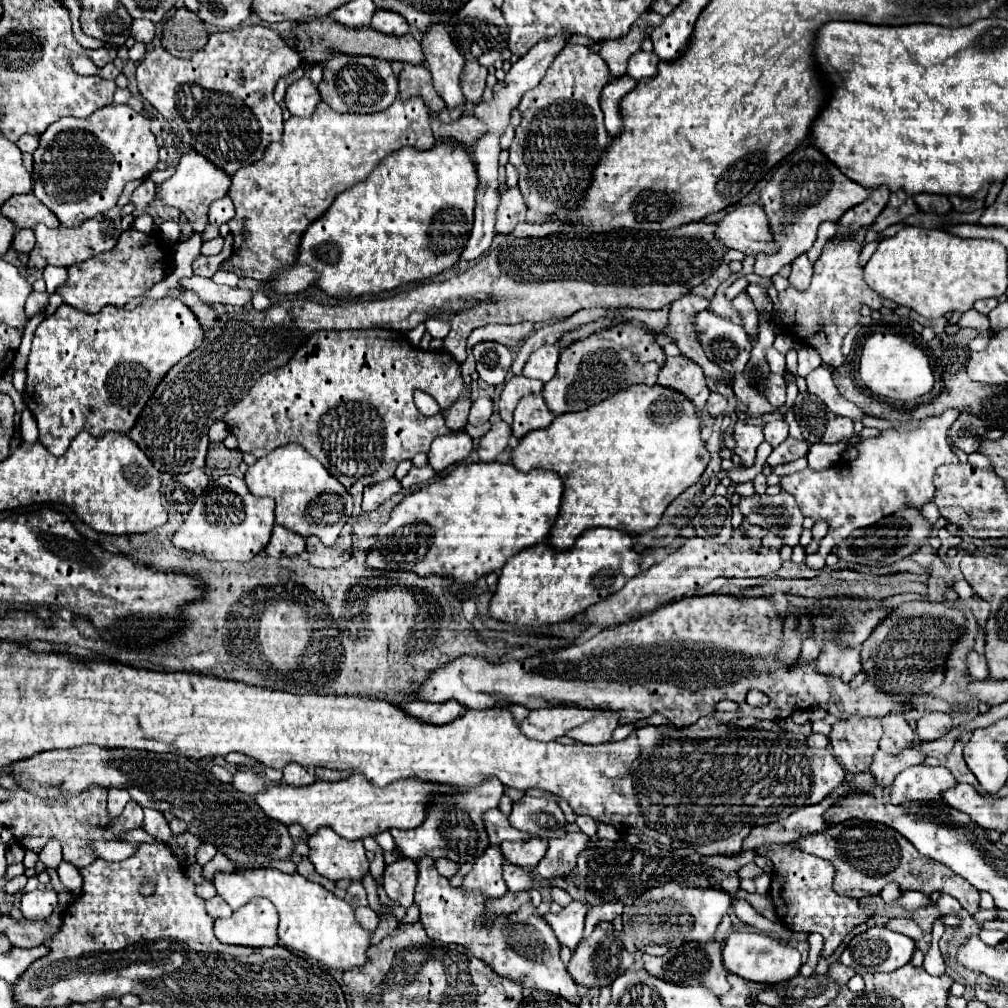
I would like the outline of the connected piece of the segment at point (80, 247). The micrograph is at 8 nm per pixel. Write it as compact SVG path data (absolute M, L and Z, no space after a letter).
M140 181L128 183L128 187L126 187L124 193L122 193L120 203L118 203L114 209L110 209L110 211L106 211L106 213L100 213L100 215L96 215L94 219L88 219L86 223L82 223L82 225L78 225L78 227L64 227L64 225L60 225L60 227L56 227L56 229L50 229L50 227L38 225L38 227L34 229L34 233L36 233L36 247L34 247L32 253L30 253L28 267L30 267L30 269L44 269L46 265L70 267L70 265L74 265L74 263L86 261L88 257L94 257L94 255L104 253L104 251L110 251L110 249L116 245L116 241L118 241L118 237L120 237L120 233L122 233L122 225L120 225L120 223L122 223L122 215L120 215L120 209L122 209L122 205L124 205L124 199L130 199L130 193L132 193L138 185L140 185Z

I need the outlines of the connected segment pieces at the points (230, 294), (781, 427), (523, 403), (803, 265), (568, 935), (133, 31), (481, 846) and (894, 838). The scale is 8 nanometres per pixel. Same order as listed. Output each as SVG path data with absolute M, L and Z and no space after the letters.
M182 277L178 279L178 283L184 289L196 291L198 297L204 303L222 303L222 305L236 305L236 307L244 307L246 303L252 301L252 291L250 289L240 289L240 287L228 287L228 285L218 285L212 279L204 279L204 277Z
M784 419L766 423L766 425L762 427L762 433L764 433L764 439L766 439L772 447L778 447L778 445L788 437L788 423L786 423Z
M526 395L520 399L514 411L512 433L514 437L524 437L528 431L546 429L554 421L554 413L546 407L542 395Z
M800 255L796 261L792 261L792 275L788 277L788 281L798 291L806 291L810 279L812 279L812 263L808 261L806 255Z
M572 901L558 915L548 913L548 915L544 915L544 919L550 923L550 927L556 933L558 941L574 951L578 941L582 939L586 911L588 911L588 905L584 905L580 901Z
M136 19L130 27L130 35L140 43L150 43L154 39L154 23L148 19Z
M486 779L482 785L470 787L470 791L464 791L456 797L448 797L448 795L438 797L432 805L428 805L428 815L420 827L410 831L400 831L400 829L390 831L398 851L402 853L402 857L408 857L414 861L418 861L424 855L430 855L434 859L444 857L456 863L468 863L478 859L484 853L484 849L488 849L490 845L484 823L482 823L482 813L498 807L502 793L504 793L504 787L498 779Z
M850 819L846 823L832 825L822 833L806 835L804 839L796 841L796 847L816 857L822 857L834 865L834 891L838 895L856 899L880 895L886 883L896 881L902 887L902 891L920 891L924 895L938 891L952 895L972 915L980 909L980 893L972 885L968 885L966 879L960 879L954 871L948 871L948 867L944 867L942 863L936 863L934 859L920 855L906 837L882 823Z

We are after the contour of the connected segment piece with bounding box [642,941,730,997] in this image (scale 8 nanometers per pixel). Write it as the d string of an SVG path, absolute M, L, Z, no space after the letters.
M708 941L708 943L682 943L680 947L668 951L662 957L644 955L644 967L648 973L680 985L704 985L712 989L718 997L730 991L730 983L726 981L726 969L722 965L722 943L720 941Z

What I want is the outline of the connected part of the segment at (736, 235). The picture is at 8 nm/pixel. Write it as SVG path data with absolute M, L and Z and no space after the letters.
M746 205L728 213L718 223L716 239L746 255L766 255L778 251L774 235L768 227L768 217L760 205Z

